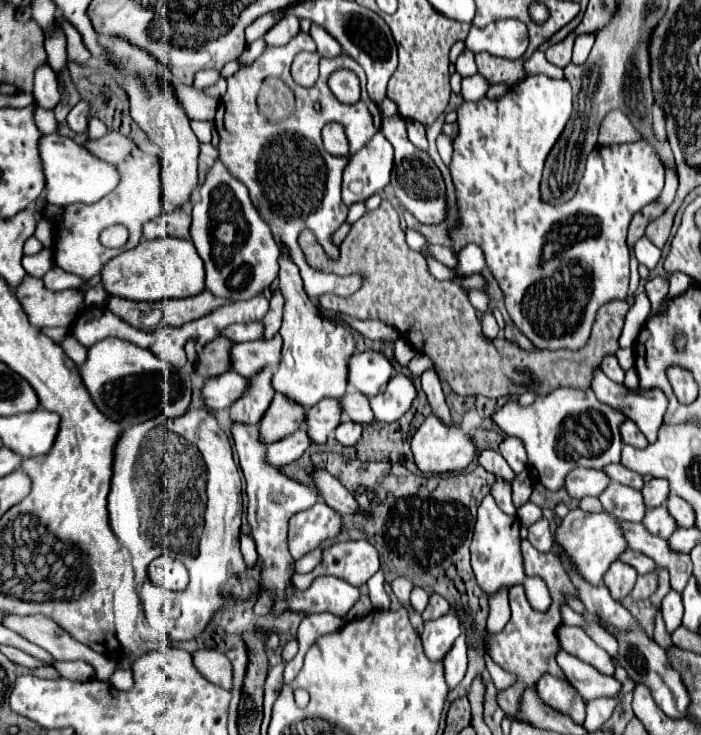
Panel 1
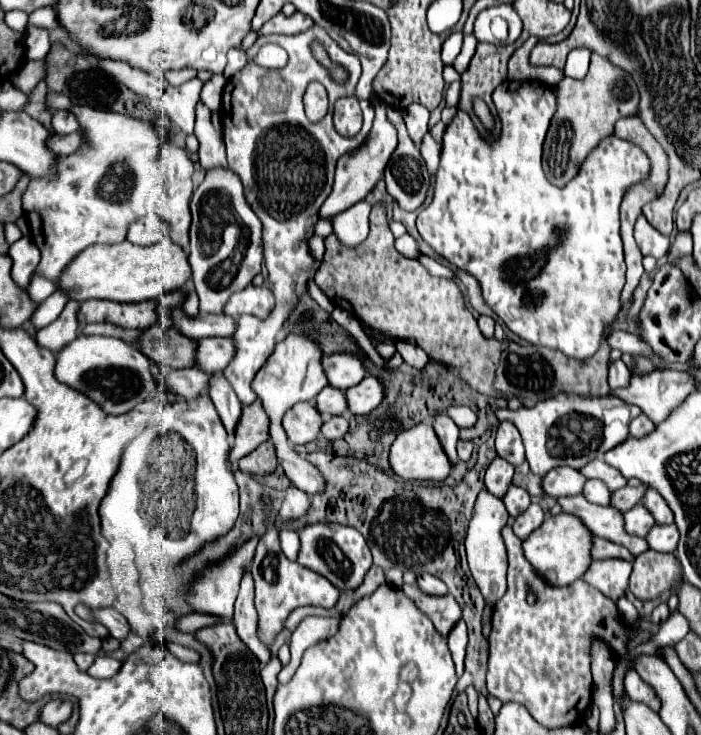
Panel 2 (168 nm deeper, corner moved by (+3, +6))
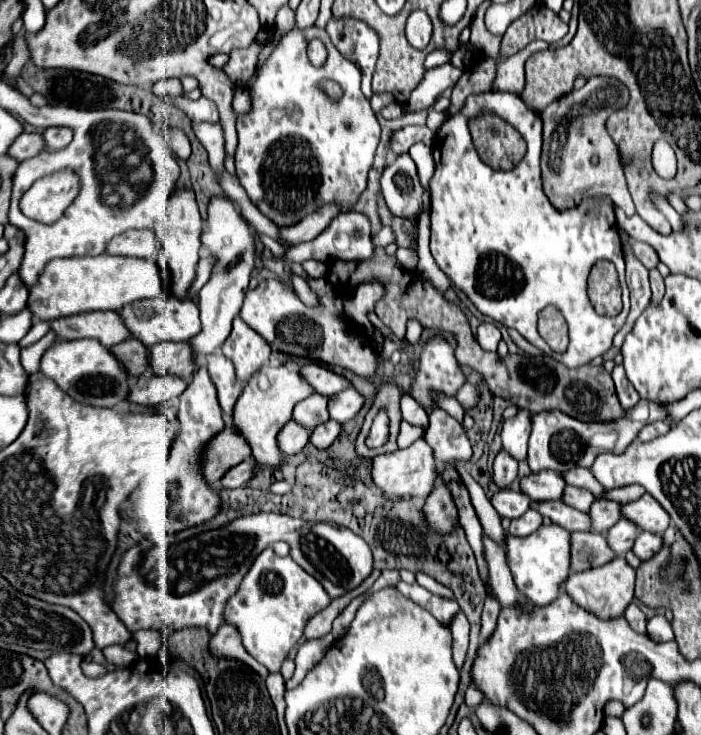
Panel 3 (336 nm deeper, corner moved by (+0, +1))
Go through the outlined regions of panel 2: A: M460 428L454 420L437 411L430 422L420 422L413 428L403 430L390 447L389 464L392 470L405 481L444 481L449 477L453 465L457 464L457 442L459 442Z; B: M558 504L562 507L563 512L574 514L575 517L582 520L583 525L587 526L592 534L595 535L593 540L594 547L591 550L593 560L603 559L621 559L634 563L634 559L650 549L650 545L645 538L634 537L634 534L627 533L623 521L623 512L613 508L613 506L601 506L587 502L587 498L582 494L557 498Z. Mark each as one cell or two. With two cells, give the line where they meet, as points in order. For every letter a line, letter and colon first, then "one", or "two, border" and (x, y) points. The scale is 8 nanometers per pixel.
A: two, border (430, 422), (441, 447), (452, 465)
B: two, border (595, 537), (599, 536), (620, 543), (635, 557)

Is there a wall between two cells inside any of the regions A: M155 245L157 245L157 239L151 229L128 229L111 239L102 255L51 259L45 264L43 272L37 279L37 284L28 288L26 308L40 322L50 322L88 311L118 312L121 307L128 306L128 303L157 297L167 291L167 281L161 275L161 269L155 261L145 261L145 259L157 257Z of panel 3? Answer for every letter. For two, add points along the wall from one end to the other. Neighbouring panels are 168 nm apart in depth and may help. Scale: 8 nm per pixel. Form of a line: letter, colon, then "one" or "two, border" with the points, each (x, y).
A: two, border (104, 254), (134, 256), (144, 259)

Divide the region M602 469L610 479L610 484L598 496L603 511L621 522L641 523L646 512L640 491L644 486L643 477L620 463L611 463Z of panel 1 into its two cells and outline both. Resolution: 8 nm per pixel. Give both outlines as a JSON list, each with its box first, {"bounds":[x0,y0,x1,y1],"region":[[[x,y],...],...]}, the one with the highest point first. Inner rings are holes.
[{"bounds":[603,463,644,490],"region":[[[611,463],[604,466],[603,472],[610,479],[610,481],[615,481],[623,486],[629,486],[635,490],[640,490],[644,486],[643,477],[638,475],[636,472],[629,471],[620,463]]]},{"bounds":[598,481,646,523],"region":[[[610,481],[598,498],[603,504],[603,511],[621,522],[641,523],[645,516],[646,506],[640,490]]]}]

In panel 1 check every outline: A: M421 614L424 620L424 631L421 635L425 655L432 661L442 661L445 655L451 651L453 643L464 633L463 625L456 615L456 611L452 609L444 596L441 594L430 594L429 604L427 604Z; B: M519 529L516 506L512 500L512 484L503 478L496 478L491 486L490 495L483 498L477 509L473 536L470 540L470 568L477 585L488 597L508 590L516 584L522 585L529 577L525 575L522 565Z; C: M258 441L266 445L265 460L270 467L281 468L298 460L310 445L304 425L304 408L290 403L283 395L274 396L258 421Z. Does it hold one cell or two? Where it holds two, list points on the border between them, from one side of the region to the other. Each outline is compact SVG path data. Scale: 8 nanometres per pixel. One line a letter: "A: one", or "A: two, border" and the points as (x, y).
A: two, border (451, 608), (435, 618), (424, 621)
B: two, border (490, 494), (500, 509), (508, 515), (515, 516)
C: two, border (304, 426), (285, 436), (266, 445)

